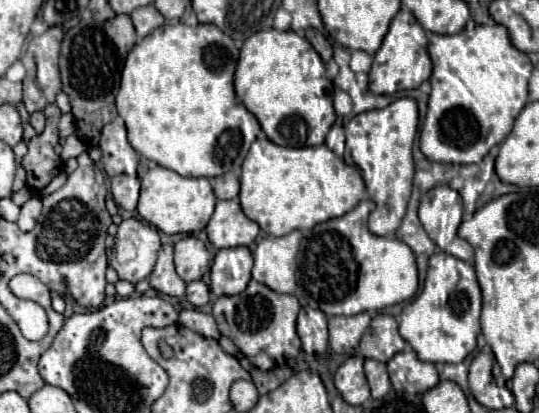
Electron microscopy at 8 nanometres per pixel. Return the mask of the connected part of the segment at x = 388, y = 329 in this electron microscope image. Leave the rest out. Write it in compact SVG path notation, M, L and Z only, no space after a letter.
M377 314L363 334L359 344L359 354L363 358L373 358L379 362L387 362L393 354L405 348L405 340L397 330L397 322L389 314Z

